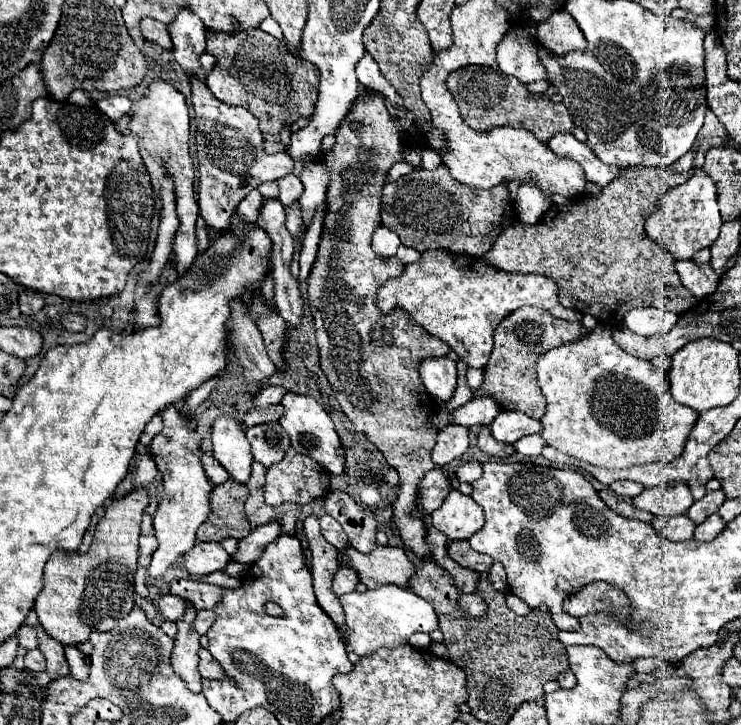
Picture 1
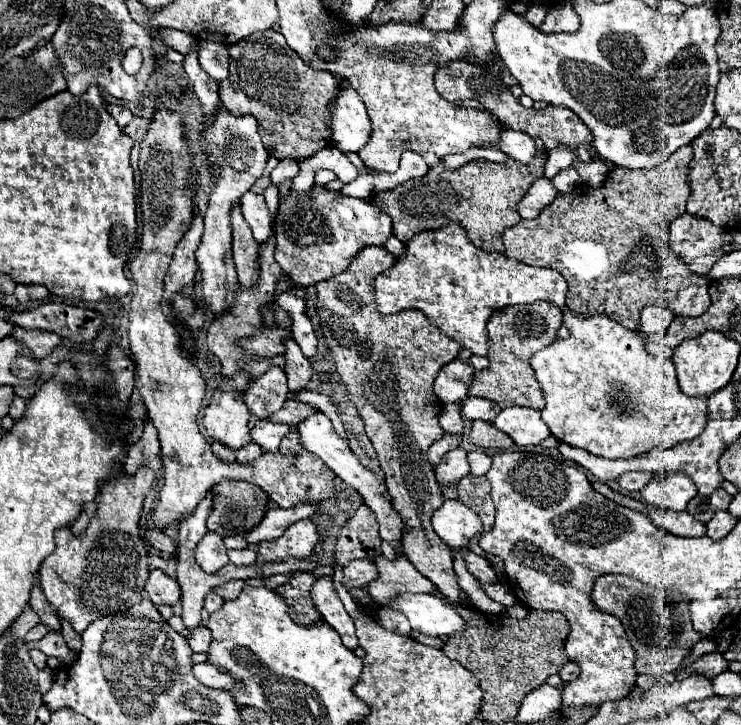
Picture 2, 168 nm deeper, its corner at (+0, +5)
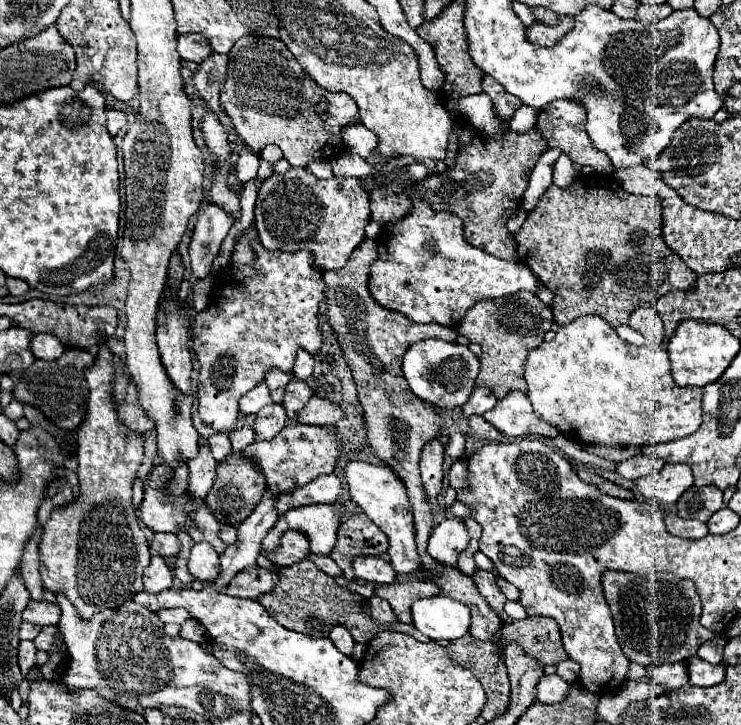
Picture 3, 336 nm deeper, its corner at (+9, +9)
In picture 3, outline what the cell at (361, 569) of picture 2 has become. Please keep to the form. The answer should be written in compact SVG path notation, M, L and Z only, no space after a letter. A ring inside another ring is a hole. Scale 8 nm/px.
M357 556L357 560L353 560L353 572L355 572L355 578L359 580L379 582L379 584L389 584L397 576L391 564L379 556L377 558L375 556Z

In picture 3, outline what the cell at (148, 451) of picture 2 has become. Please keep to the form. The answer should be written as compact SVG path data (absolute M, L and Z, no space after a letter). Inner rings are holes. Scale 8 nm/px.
M133 382L129 384L129 390L127 390L127 396L125 400L117 406L117 414L119 414L119 420L133 432L145 436L147 432L155 430L155 424L147 418L147 414L143 412L139 400L137 400L137 390L133 386Z

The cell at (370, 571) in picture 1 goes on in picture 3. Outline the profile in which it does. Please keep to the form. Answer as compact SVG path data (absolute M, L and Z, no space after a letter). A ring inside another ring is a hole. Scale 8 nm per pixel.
M405 580L405 582L391 582L391 584L375 584L375 596L387 600L393 606L393 612L397 614L397 618L401 622L411 624L411 602L415 602L417 598L429 598L429 596L437 596L441 594L439 588L431 582L431 580Z

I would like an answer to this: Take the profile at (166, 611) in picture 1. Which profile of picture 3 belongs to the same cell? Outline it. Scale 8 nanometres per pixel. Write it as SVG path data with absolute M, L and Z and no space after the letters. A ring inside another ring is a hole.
M153 556L143 572L143 584L149 592L163 592L173 586L173 574L161 556Z

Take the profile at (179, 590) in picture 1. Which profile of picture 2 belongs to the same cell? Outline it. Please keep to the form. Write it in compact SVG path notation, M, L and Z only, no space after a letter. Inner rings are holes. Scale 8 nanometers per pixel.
M232 580L232 582L226 582L224 586L220 586L220 588L214 588L214 592L218 592L222 598L226 598L226 600L234 600L234 598L238 598L238 594L242 592L242 588L244 588L246 584L242 582L242 580Z

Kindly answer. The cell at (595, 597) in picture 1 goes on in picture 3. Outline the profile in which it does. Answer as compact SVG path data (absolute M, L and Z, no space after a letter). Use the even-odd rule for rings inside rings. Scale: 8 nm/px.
M607 570L603 576L603 594L605 600L611 608L613 620L615 620L615 636L623 648L623 654L635 662L641 664L645 668L653 666L655 662L663 664L663 662L679 662L685 660L689 656L693 656L697 652L697 648L705 642L709 642L711 638L715 638L715 632L709 632L707 628L703 628L699 624L699 616L701 616L701 600L695 592L695 584L691 580L683 580L671 574L627 574L627 572L615 572L615 570Z

